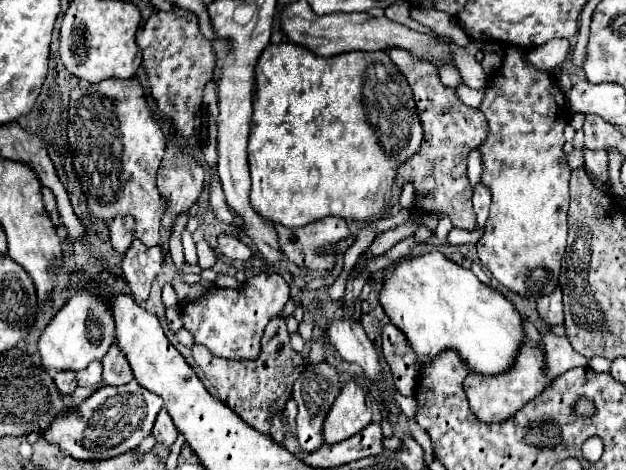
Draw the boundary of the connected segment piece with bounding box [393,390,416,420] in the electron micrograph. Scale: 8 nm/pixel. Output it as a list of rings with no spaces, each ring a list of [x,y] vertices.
[[[394,390],[393,397],[395,401],[398,402],[400,410],[404,412],[404,416],[406,416],[408,420],[414,420],[414,418],[416,418],[416,398],[414,398],[414,394],[412,394],[412,396],[403,396]]]

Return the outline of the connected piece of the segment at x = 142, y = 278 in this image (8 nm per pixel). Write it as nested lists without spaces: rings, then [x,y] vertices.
[[[134,240],[128,248],[124,260],[122,260],[122,272],[128,280],[130,296],[134,300],[148,300],[150,284],[156,278],[164,264],[164,252],[160,252],[160,246],[148,248],[140,240]]]

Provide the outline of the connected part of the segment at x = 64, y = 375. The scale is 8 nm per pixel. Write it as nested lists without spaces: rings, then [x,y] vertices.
[[[58,372],[54,376],[54,382],[56,382],[58,390],[64,392],[64,394],[72,394],[76,390],[76,386],[78,386],[76,384],[76,372]]]

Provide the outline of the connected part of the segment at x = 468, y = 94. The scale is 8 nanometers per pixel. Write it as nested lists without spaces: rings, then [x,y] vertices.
[[[460,84],[460,86],[456,88],[456,92],[458,92],[460,100],[462,100],[466,106],[480,108],[480,104],[482,104],[482,98],[484,98],[484,92],[474,92],[474,90],[470,90],[466,84]]]

